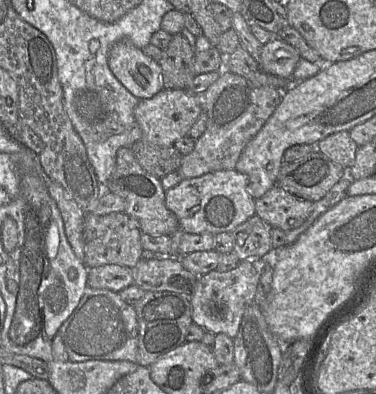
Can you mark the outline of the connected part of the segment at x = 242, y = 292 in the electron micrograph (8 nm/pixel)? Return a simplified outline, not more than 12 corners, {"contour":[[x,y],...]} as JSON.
{"contour":[[267,258],[199,277],[192,320],[234,339]]}

